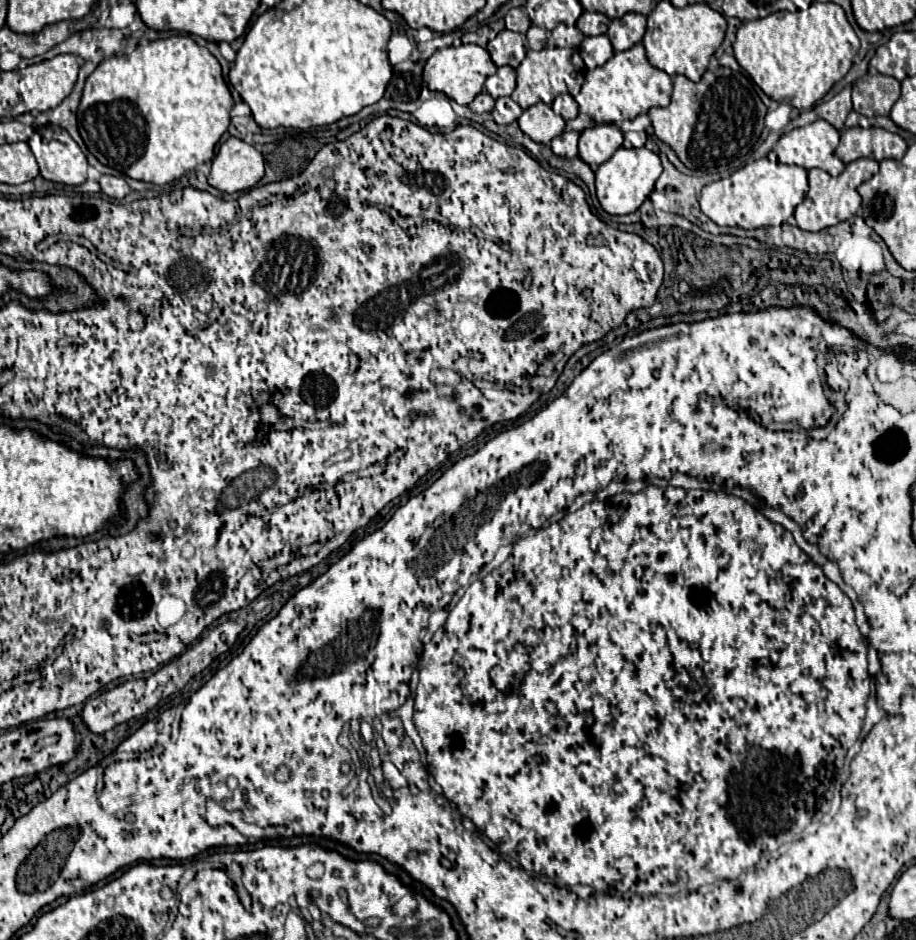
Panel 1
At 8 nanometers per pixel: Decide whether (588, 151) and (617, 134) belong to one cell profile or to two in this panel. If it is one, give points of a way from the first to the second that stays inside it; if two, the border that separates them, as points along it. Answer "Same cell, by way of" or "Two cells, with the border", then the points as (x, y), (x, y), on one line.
Same cell, by way of (590, 144), (604, 131)

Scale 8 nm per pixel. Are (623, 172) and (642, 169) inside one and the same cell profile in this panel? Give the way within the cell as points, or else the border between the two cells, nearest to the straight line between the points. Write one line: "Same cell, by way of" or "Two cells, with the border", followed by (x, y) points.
Same cell, by way of (632, 181)

